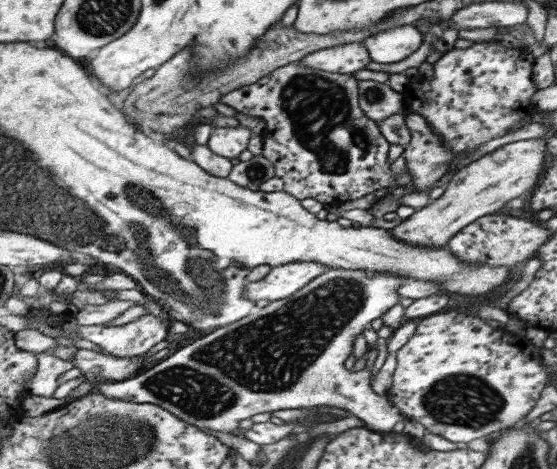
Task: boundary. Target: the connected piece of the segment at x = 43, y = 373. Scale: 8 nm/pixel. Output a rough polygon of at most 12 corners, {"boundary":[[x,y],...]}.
{"boundary":[[39,352],[36,371],[23,383],[31,395],[52,397],[57,377],[72,362]]}

